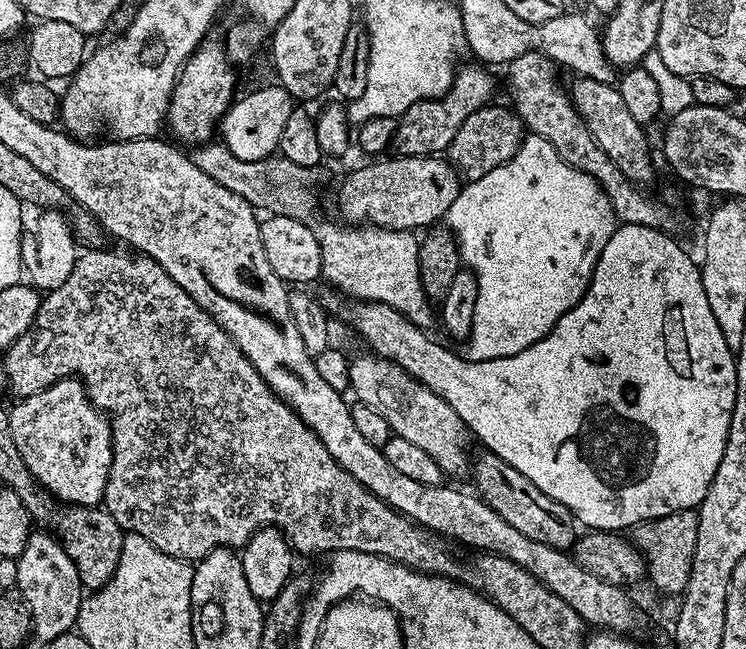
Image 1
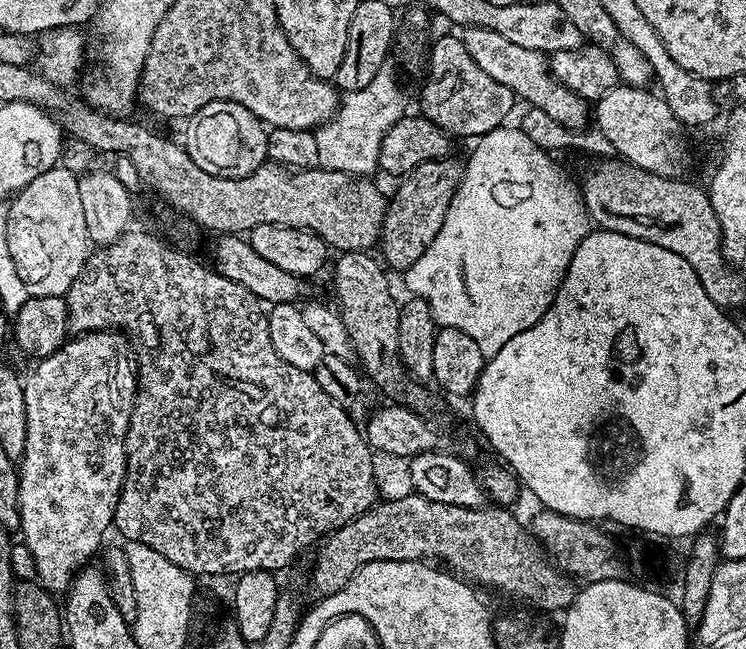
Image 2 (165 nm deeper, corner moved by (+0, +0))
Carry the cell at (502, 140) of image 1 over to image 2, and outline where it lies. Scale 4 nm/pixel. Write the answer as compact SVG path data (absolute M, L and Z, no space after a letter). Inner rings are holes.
M447 156L442 159L432 159L416 166L397 183L399 184L396 196L391 197L385 209L383 229L380 232L378 250L383 263L405 272L424 252L430 243L438 236L438 231L445 222L446 212L450 208L454 194L464 177L465 163Z

